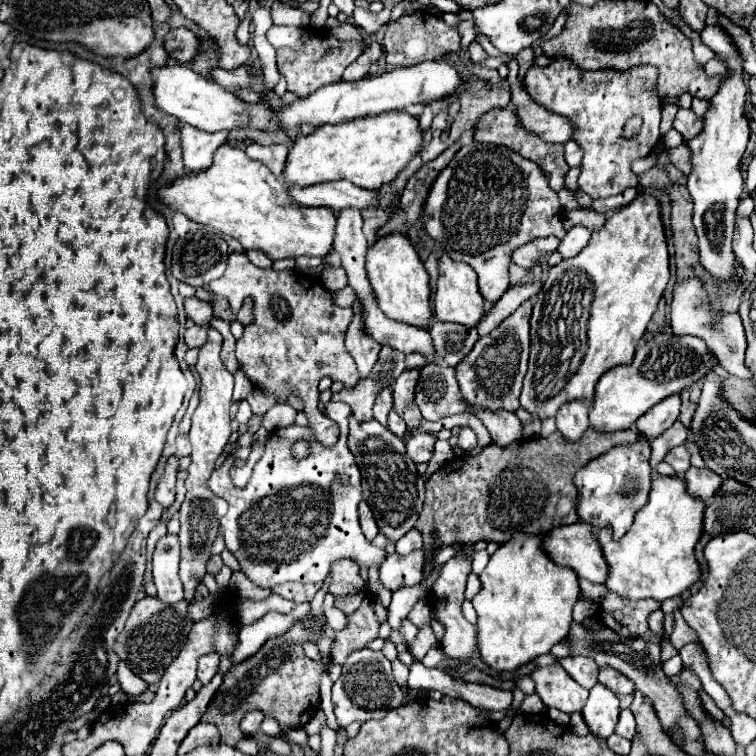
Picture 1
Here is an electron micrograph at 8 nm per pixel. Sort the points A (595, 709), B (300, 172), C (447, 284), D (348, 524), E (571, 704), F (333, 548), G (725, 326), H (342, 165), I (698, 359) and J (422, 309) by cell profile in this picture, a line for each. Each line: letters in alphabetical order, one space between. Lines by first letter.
A
B H
C
D F
E
G
I
J

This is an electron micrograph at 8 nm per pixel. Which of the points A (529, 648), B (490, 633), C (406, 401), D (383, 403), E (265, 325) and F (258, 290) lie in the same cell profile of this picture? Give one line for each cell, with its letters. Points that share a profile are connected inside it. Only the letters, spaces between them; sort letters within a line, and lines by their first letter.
A B
C
D
E F

